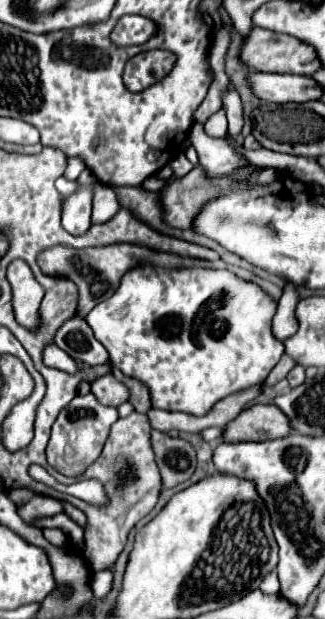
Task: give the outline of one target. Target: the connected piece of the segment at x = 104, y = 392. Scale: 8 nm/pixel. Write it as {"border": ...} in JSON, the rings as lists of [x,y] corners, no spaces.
{"border":[[[112,372],[96,378],[92,382],[92,392],[96,394],[96,398],[106,404],[106,406],[120,406],[122,402],[126,402],[130,398],[130,390],[126,384],[118,382]]]}

